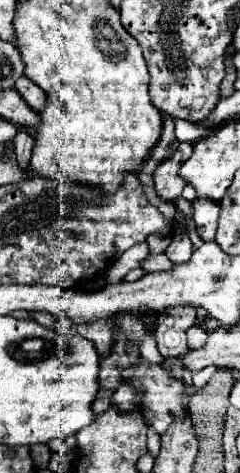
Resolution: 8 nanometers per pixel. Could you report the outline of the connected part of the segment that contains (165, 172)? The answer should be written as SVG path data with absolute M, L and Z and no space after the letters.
M179 142L173 156L163 160L153 172L157 194L167 202L173 198L179 198L185 188L185 180L177 174L177 170L179 170L181 162L185 162L189 158L191 148L193 148L193 142Z

